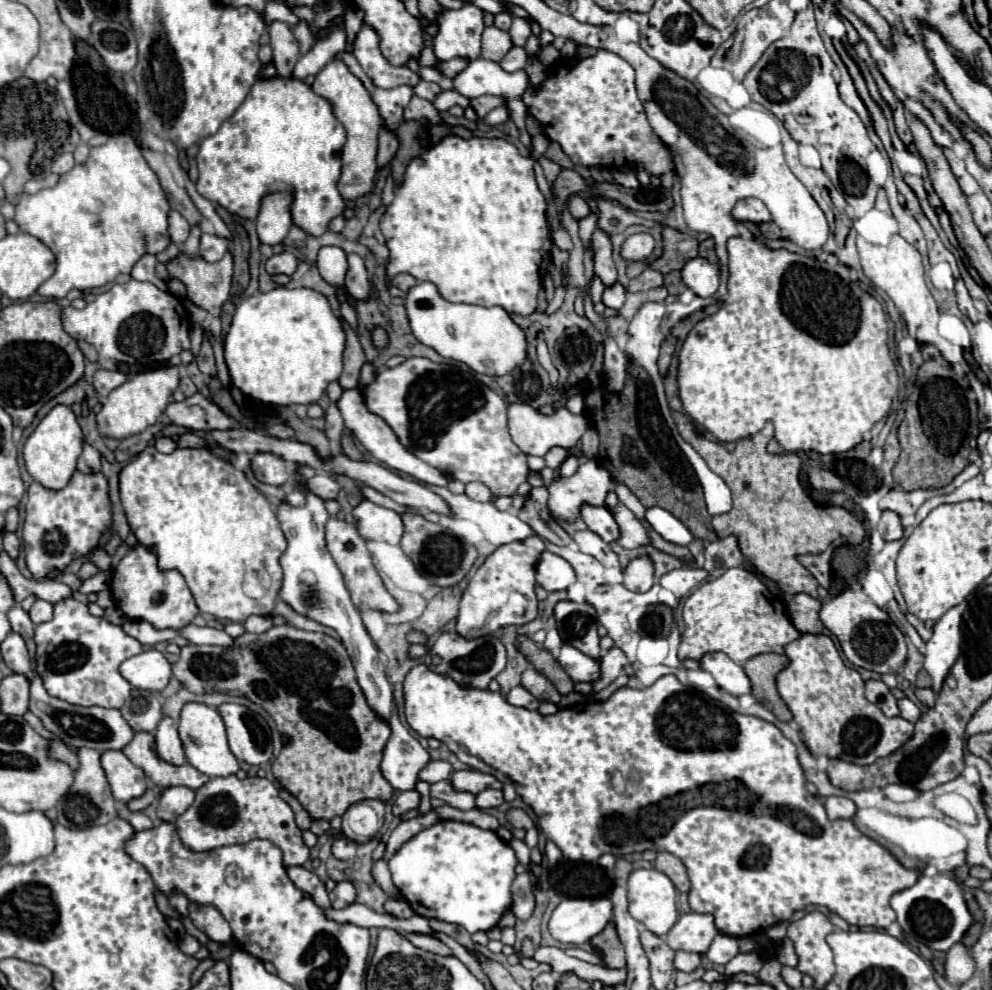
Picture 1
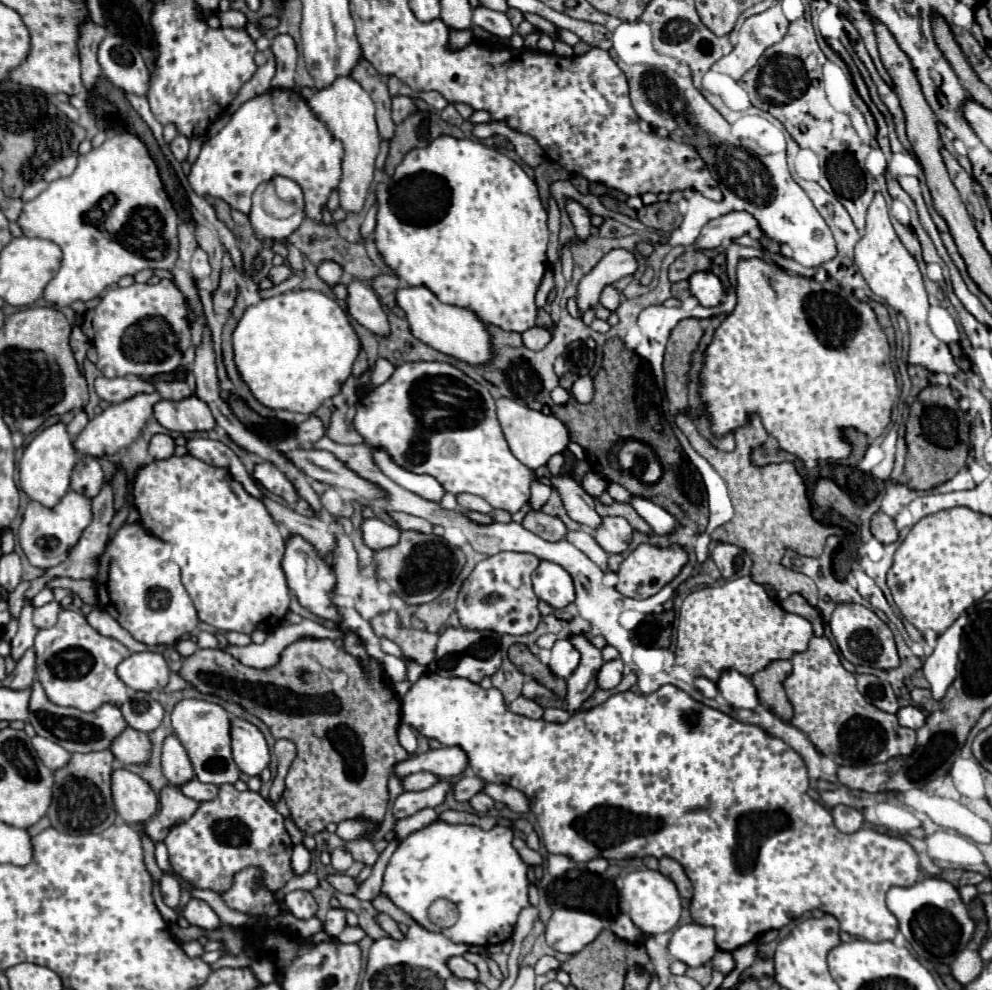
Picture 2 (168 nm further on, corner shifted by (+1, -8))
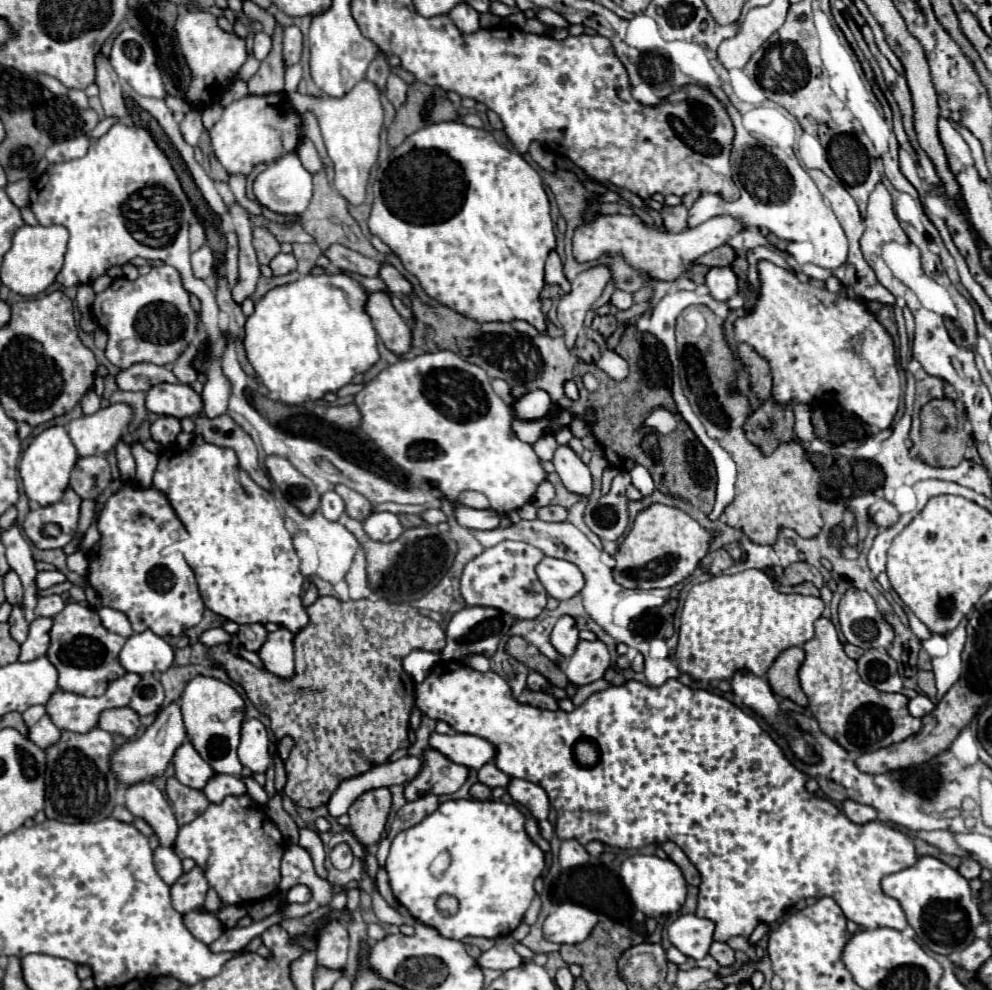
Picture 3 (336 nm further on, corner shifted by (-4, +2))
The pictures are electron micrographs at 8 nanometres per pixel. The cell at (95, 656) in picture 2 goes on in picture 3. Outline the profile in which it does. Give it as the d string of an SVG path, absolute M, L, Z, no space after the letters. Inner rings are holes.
M79 602L67 604L57 616L51 628L51 646L47 650L49 660L59 670L59 688L81 696L103 696L107 686L125 674L117 656L125 638L109 632L95 608Z

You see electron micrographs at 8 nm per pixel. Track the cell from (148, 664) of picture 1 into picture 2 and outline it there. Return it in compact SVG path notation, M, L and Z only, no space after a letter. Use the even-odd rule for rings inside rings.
M136 652L118 664L118 676L132 690L152 692L164 690L170 668L166 658L158 652Z

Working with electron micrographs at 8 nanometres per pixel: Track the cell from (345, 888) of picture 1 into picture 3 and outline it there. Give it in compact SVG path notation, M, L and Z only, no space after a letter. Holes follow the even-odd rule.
M329 922L317 942L317 966L329 970L345 970L347 964L347 948L349 948L349 934L343 922Z

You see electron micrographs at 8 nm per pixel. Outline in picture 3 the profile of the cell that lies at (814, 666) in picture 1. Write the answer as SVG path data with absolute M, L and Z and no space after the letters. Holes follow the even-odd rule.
M819 618L815 622L815 636L803 646L805 662L799 670L801 688L809 698L809 710L819 720L821 732L835 738L851 754L873 752L921 730L921 718L913 718L907 710L909 698L903 694L887 694L865 684L857 674L857 662L843 652L837 630L831 620Z

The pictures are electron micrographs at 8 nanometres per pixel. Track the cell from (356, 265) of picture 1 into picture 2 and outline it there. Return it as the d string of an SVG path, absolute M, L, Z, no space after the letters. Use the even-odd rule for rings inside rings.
M354 278L348 284L346 304L348 304L350 316L356 318L364 328L374 332L376 336L386 336L386 332L388 332L386 312L382 310L380 300L370 286L366 286L362 280Z

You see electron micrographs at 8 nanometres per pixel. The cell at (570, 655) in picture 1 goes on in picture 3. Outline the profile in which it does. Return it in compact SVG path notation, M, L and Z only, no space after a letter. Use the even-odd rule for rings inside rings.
M561 616L557 620L555 628L551 630L551 644L565 658L569 658L575 652L575 646L579 644L579 630L577 630L575 618Z

